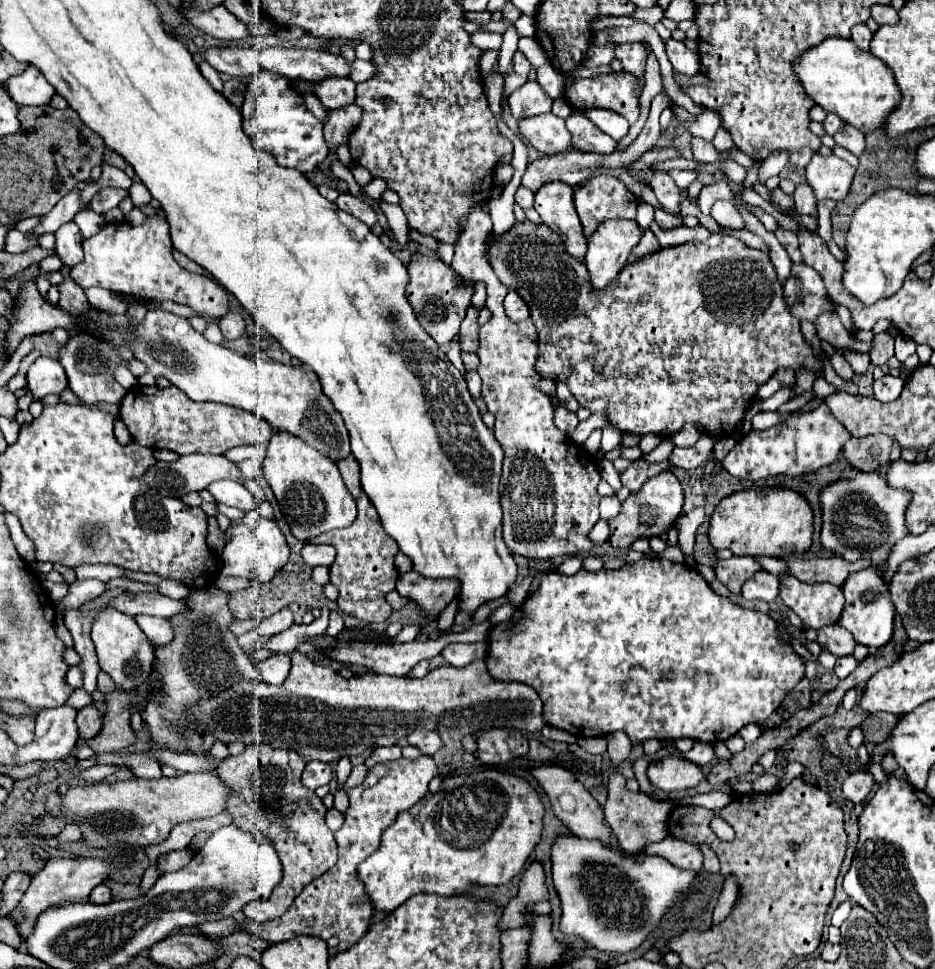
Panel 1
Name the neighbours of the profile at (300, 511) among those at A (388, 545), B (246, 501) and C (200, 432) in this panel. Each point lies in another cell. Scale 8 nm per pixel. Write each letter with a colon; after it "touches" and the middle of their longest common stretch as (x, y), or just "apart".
A: touches (353, 499)
B: apart
C: touches (270, 437)

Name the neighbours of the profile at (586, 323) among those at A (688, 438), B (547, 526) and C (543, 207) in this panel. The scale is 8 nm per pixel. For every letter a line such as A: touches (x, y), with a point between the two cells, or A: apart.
A: touches (685, 424)
B: touches (491, 266)
C: touches (562, 243)

